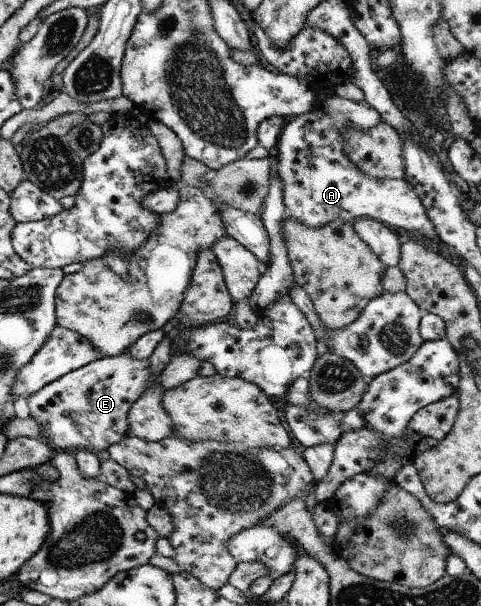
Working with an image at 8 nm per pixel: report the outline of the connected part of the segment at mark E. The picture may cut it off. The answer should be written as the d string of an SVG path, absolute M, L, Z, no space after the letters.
M128 353L113 357L101 357L67 372L64 376L46 384L26 400L28 416L40 424L40 432L46 444L54 451L90 450L103 456L109 446L128 435L128 410L146 388L150 380L150 364L136 360Z

